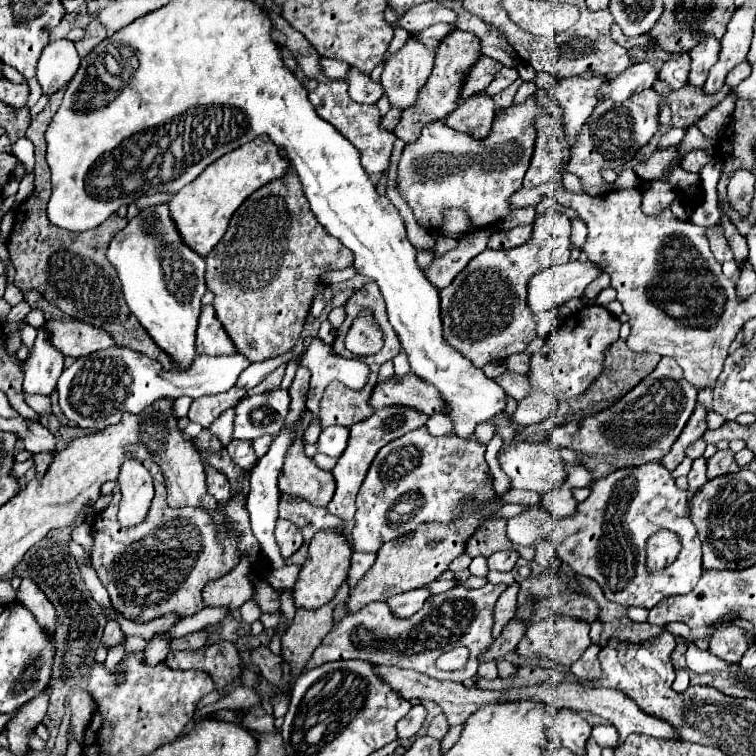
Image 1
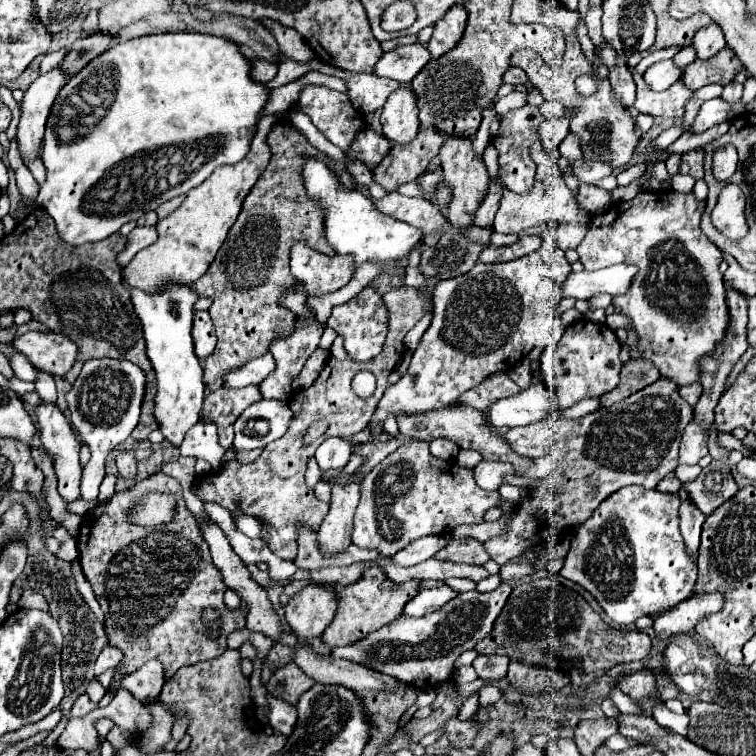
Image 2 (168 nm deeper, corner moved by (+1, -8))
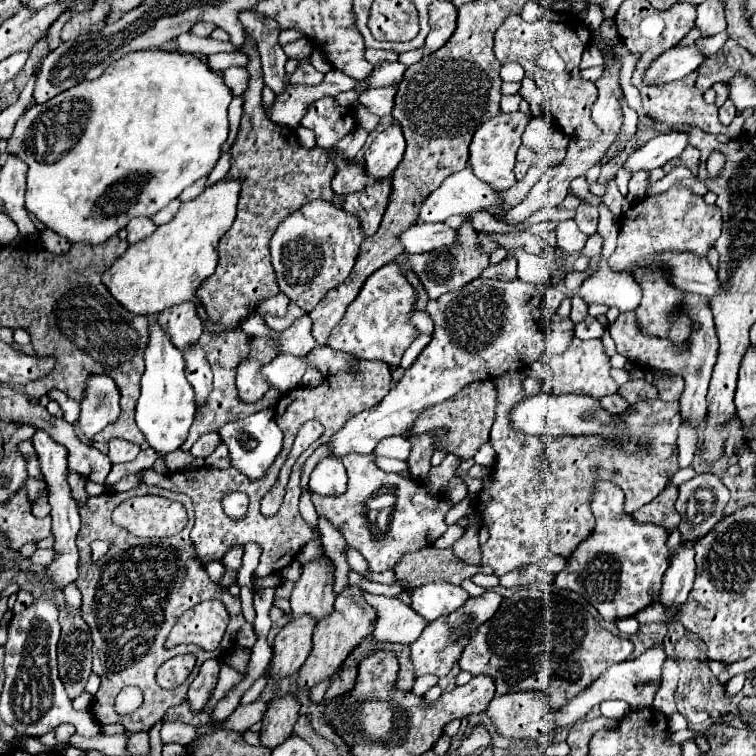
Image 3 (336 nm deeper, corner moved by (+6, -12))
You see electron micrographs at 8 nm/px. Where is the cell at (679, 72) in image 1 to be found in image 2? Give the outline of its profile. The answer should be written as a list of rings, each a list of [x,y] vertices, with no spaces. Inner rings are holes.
[[[726,46],[722,52],[718,52],[718,56],[710,60],[694,60],[690,66],[686,66],[682,82],[690,90],[698,90],[714,82],[728,84],[740,70],[744,70],[742,62],[738,56],[734,56],[734,50]]]

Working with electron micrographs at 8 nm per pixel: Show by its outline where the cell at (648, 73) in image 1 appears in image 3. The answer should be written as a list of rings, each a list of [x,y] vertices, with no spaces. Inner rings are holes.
[[[695,44],[685,46],[685,48],[675,46],[651,62],[651,66],[643,74],[643,82],[645,84],[665,84],[665,82],[685,78],[689,72],[697,70],[703,60],[705,58],[695,48]]]

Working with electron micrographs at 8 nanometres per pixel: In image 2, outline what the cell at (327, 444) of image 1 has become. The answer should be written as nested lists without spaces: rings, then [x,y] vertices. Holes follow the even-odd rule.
[[[326,438],[316,450],[316,462],[320,470],[340,470],[348,464],[350,454],[350,442],[346,442],[344,438]]]

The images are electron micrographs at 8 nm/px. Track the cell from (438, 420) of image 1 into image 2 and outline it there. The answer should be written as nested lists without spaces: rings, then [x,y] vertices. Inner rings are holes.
[[[438,438],[430,442],[430,452],[433,456],[443,460],[455,458],[460,448],[454,442],[445,438]]]

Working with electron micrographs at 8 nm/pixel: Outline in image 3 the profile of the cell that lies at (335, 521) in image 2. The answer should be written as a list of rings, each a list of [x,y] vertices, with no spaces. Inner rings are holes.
[[[325,556],[307,562],[291,594],[293,618],[303,614],[311,614],[317,620],[325,618],[327,612],[333,610],[335,600],[333,582],[335,582],[335,566]]]

